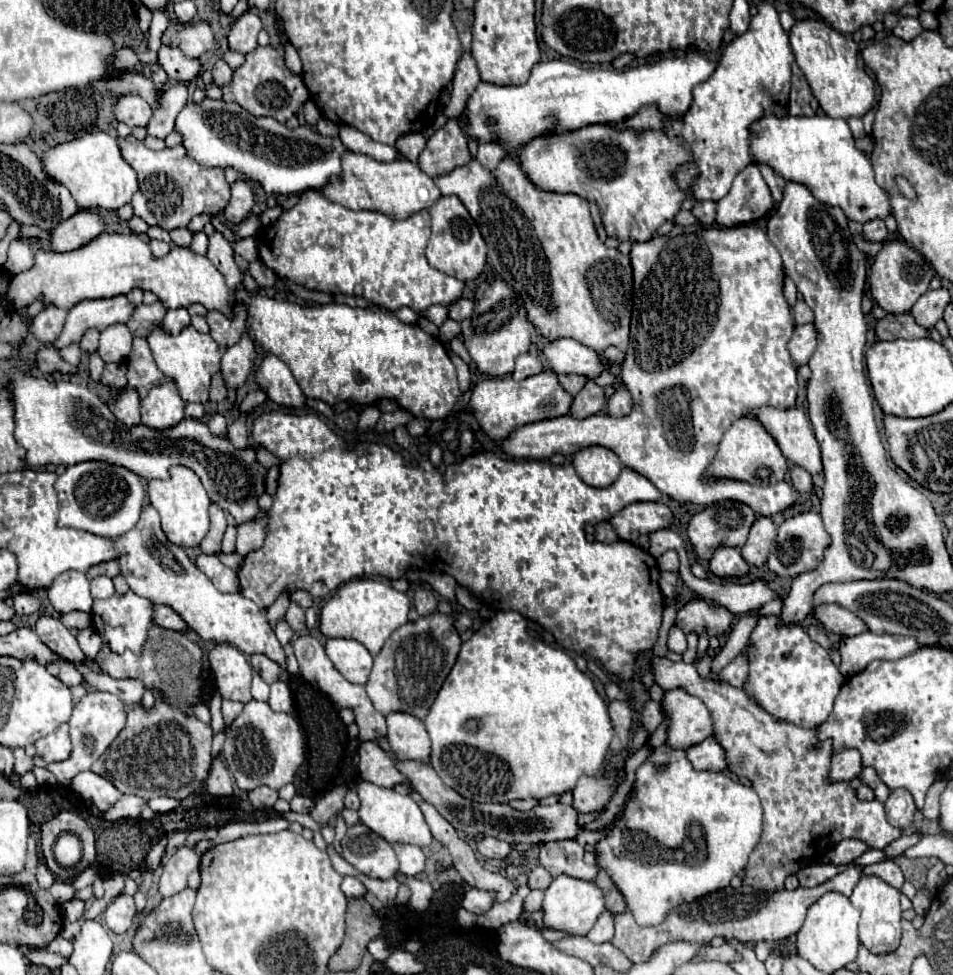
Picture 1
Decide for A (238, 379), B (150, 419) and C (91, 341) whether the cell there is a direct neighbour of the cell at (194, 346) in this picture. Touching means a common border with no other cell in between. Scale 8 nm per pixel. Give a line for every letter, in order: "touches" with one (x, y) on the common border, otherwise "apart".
A: touches (221, 360)
B: touches (176, 386)
C: apart

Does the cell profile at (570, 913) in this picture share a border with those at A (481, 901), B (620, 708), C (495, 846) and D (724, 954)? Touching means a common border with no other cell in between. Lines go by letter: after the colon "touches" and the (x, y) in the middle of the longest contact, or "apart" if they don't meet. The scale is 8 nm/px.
A: apart
B: apart
C: apart
D: apart

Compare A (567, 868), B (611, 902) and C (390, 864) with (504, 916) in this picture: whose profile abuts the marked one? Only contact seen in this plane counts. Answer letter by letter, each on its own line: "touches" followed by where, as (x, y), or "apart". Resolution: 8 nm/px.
A: apart
B: apart
C: apart

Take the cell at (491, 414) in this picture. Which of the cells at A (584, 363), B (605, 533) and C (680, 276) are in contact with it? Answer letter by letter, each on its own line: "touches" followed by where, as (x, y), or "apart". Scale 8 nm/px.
A: touches (552, 371)
B: apart
C: touches (532, 422)

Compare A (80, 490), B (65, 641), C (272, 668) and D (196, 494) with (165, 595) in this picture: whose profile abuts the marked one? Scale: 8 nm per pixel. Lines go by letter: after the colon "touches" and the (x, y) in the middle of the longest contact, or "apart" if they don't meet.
A: touches (134, 525)
B: apart
C: touches (268, 658)
D: touches (161, 526)

